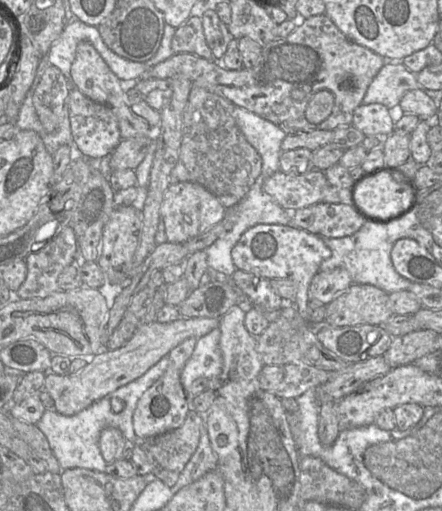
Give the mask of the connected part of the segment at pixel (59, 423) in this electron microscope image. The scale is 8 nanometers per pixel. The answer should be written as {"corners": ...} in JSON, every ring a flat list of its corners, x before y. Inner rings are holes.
{"corners":[[164,356,138,379,118,388,73,416,64,416,55,410,45,410,41,419,36,423,36,426,47,438,49,446,62,470,83,468,105,473,107,463,100,452,99,438,101,431,107,427,119,429,128,444,139,444,140,441,133,428,134,411,138,400,144,392,165,373,168,363,168,356],[113,399,119,399,124,403,124,408,119,413,114,413,111,409]]}

